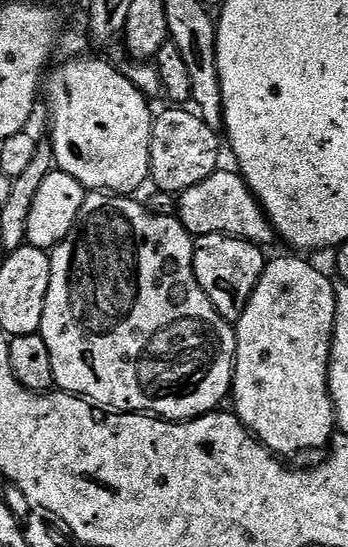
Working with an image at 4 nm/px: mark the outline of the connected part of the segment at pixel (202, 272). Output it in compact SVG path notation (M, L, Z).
M203 234L196 239L193 248L193 267L211 304L222 316L233 314L240 319L247 308L267 265L266 251L255 242L235 238L228 234Z

